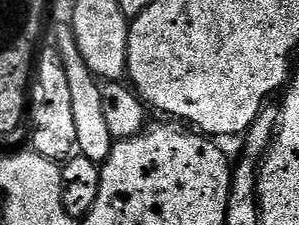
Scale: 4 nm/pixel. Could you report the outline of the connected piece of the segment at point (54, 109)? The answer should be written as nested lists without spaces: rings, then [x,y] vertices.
[[[57,48],[41,50],[36,61],[36,76],[28,93],[28,121],[34,124],[30,133],[33,152],[59,163],[65,162],[77,150],[76,122],[72,112],[72,91],[68,87],[68,75]]]

